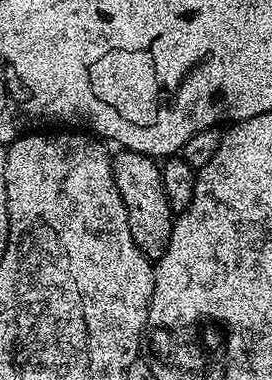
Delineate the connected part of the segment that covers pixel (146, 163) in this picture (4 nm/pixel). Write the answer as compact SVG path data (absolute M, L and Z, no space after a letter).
M122 149L113 154L114 178L116 187L124 199L124 207L128 211L128 227L132 231L132 239L136 247L145 257L157 259L164 255L168 243L172 239L172 227L176 214L170 210L168 195L164 195L164 183L159 162L148 155L140 155L131 149Z

